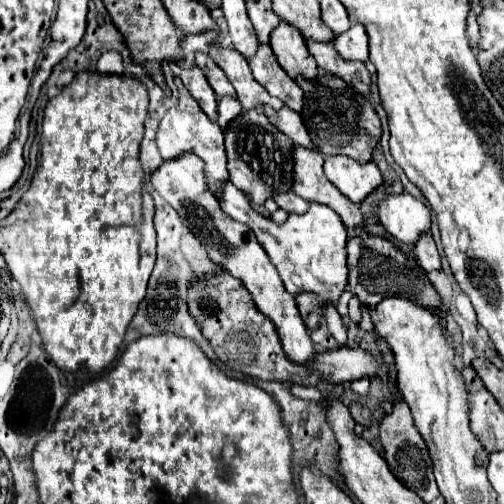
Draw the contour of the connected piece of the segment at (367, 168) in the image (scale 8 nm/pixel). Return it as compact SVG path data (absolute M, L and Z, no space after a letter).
M326 156L324 174L354 204L362 204L382 184L382 174L374 162L358 164L348 156Z

